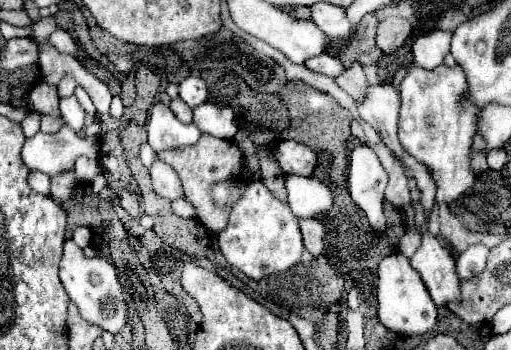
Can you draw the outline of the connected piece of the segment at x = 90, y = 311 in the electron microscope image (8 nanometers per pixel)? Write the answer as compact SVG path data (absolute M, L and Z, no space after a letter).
M72 240L64 244L64 256L60 260L60 280L62 286L82 314L84 320L90 324L96 324L104 328L110 334L118 334L128 324L128 304L124 300L122 286L118 282L116 268L104 260L104 258L86 258L82 254L82 248L78 248Z

